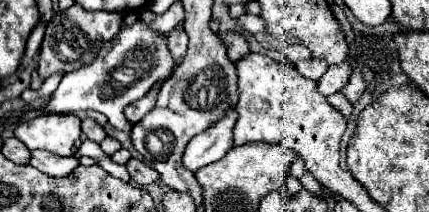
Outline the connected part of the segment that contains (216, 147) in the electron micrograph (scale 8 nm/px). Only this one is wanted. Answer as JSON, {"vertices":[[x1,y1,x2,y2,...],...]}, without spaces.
{"vertices":[[229,112,221,118,213,128,195,136,183,154,183,166,189,172,197,172,199,168,221,160,227,150,233,146,233,126,237,120,237,112]]}

